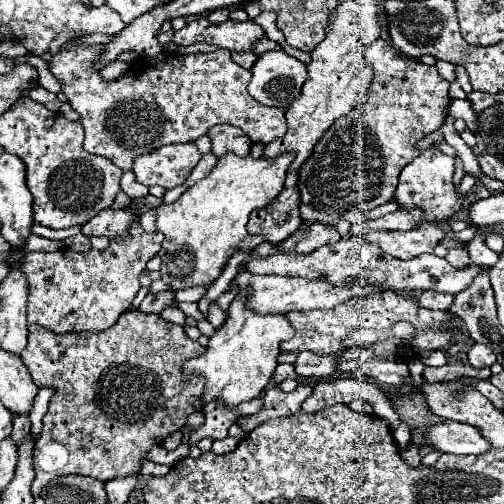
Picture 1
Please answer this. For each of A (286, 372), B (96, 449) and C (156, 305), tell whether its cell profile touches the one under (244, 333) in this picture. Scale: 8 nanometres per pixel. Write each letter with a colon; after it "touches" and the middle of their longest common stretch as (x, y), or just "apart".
A: touches (274, 370)
B: touches (194, 375)
C: apart

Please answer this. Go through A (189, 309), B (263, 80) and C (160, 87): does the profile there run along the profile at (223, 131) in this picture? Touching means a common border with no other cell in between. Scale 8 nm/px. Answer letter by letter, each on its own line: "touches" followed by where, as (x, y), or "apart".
A: apart
B: apart
C: touches (232, 126)

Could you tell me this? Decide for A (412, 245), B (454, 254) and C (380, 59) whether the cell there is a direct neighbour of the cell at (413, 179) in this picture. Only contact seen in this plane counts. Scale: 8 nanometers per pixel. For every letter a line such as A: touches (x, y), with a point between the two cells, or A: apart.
A: touches (429, 222)
B: apart
C: touches (400, 173)

